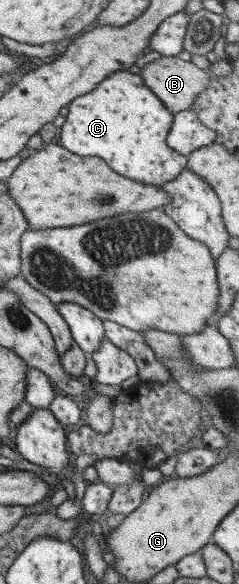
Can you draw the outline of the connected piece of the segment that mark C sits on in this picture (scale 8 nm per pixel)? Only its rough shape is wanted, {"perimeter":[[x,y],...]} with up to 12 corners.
{"perimeter":[[114,71],[67,107],[59,145],[131,181],[175,179],[171,112]]}

